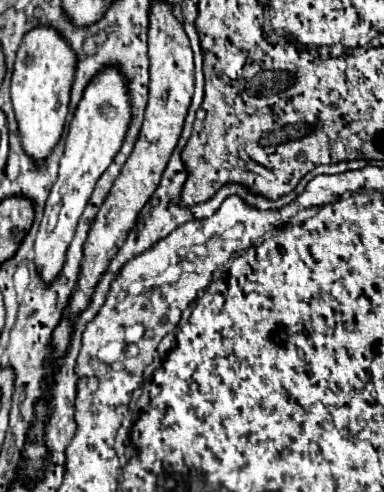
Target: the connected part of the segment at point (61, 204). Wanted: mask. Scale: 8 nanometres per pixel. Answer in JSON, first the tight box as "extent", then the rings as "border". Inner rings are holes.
{"extent":[33,64,133,282],"border":[[[109,64],[91,78],[69,124],[59,176],[47,198],[45,216],[41,220],[41,228],[35,238],[33,260],[39,266],[39,274],[43,280],[49,282],[61,272],[65,262],[65,250],[73,240],[75,226],[91,198],[91,192],[99,176],[109,168],[111,160],[123,146],[127,128],[131,124],[131,116],[133,116],[133,108],[131,108],[129,82],[119,66]]]}

